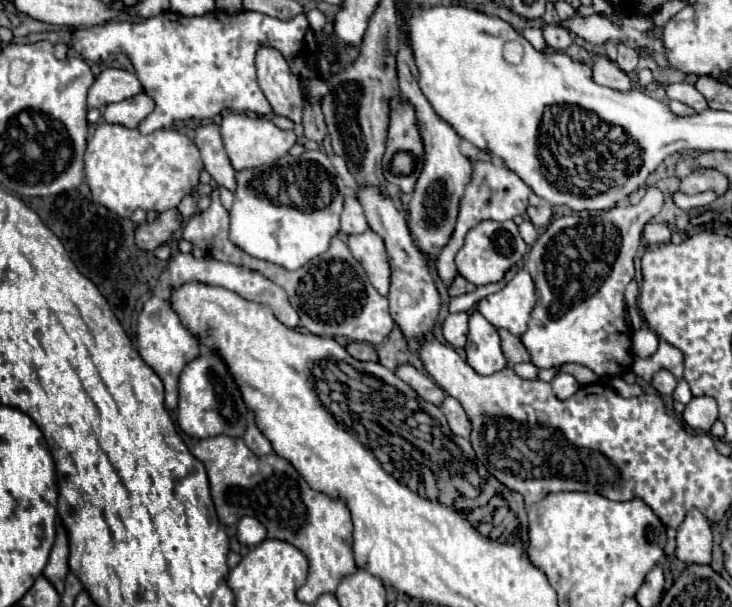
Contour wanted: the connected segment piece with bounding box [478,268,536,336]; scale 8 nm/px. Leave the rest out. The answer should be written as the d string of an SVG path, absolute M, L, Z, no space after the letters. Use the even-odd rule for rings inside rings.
M520 268L506 286L478 302L478 312L496 328L522 336L528 328L530 312L536 304L534 282L528 270Z

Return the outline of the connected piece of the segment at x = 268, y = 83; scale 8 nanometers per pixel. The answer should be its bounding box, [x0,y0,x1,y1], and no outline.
[256,46,300,124]

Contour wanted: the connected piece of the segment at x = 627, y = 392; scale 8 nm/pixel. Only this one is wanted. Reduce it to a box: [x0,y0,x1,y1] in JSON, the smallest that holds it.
[612,377,643,397]

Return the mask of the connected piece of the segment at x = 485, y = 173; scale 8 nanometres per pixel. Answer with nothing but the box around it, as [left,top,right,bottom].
[438,160,530,288]

